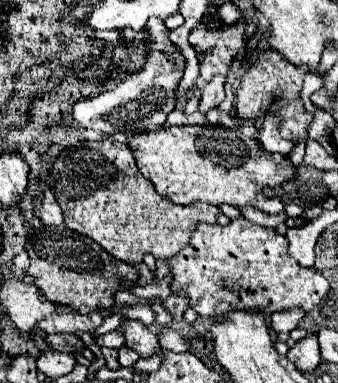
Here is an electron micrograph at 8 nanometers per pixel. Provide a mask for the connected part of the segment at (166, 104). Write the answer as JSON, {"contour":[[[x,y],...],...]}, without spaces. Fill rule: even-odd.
{"contour":[[[151,18],[147,22],[147,32],[153,42],[151,42],[151,54],[145,66],[139,72],[133,72],[131,76],[121,80],[113,92],[85,98],[73,106],[73,118],[81,128],[115,134],[115,132],[157,130],[165,124],[167,114],[175,108],[175,102],[177,102],[175,88],[179,78],[183,76],[185,62],[181,52],[169,42],[167,38],[169,28],[159,18]],[[167,54],[171,54],[173,60],[167,60]]]}

